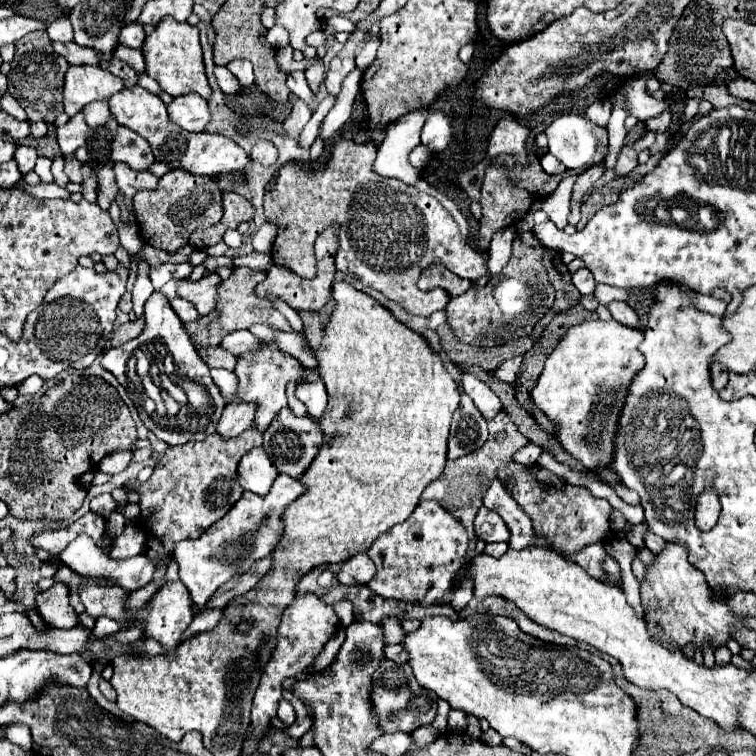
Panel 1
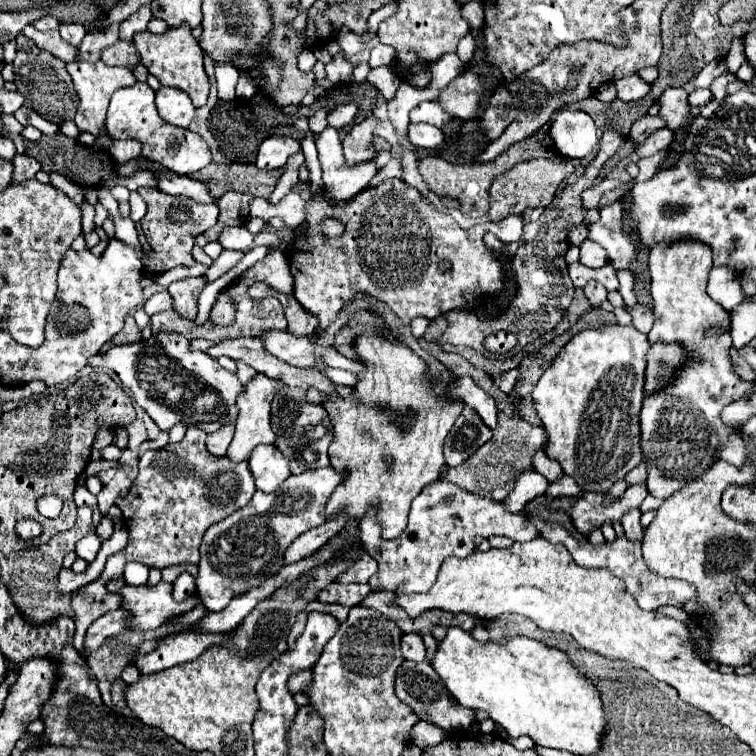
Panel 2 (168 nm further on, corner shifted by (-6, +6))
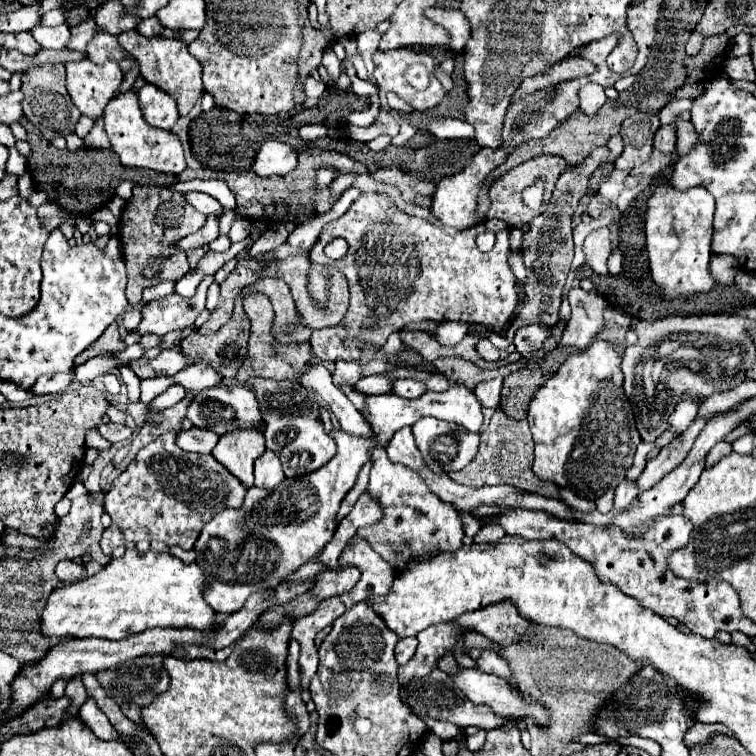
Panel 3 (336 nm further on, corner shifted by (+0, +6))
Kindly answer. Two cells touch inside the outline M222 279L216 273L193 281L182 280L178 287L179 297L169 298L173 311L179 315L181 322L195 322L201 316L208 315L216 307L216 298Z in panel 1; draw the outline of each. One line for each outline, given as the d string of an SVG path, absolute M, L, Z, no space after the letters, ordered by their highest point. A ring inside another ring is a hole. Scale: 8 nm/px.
M216 273L193 281L189 278L182 280L177 293L182 299L190 301L201 316L208 315L216 307L216 298L222 279Z
M181 297L169 298L169 303L173 307L173 311L179 315L181 322L195 322L201 317L201 314L197 312L195 306L186 299Z

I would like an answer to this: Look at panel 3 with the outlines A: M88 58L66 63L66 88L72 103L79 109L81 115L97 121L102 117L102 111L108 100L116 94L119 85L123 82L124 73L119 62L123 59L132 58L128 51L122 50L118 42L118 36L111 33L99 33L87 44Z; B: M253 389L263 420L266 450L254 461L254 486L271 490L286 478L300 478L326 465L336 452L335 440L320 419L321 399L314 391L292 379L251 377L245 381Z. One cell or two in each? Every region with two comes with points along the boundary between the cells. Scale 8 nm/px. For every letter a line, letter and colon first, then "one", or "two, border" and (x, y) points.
A: two, border (87, 58), (95, 63), (102, 63), (110, 59), (118, 63)
B: two, border (266, 450), (272, 450), (278, 457), (283, 474), (286, 477)

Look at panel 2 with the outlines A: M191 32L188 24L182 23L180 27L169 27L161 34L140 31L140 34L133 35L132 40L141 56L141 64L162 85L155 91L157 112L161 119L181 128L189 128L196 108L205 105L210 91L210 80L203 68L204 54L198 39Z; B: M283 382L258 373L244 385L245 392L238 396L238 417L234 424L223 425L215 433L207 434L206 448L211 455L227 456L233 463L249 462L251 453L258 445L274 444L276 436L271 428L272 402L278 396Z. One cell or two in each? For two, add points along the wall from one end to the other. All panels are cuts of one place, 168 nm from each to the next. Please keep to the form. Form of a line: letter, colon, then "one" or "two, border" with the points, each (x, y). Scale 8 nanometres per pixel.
A: two, border (162, 86), (166, 85), (182, 90), (191, 99), (195, 108)
B: two, border (234, 424), (232, 439), (226, 449), (226, 455)

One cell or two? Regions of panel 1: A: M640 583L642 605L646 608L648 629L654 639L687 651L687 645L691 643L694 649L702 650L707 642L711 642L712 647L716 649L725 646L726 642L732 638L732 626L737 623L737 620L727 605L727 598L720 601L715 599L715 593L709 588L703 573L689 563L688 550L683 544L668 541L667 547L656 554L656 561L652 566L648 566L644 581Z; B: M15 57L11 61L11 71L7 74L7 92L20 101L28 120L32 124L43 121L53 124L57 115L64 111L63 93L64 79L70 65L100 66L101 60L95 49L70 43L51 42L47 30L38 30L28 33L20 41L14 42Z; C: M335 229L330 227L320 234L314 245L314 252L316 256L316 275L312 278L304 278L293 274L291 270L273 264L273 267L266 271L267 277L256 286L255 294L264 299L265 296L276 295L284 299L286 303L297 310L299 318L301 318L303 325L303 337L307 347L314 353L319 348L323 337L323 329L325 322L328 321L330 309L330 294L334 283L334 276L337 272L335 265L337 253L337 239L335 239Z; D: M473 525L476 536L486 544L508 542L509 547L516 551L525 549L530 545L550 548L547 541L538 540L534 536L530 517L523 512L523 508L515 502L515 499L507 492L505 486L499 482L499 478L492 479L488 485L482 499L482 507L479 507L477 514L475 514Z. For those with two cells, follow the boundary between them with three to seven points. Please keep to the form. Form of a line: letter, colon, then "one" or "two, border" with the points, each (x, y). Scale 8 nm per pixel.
A: one
B: two, border (52, 42), (53, 49), (70, 64)
C: two, border (328, 304), (326, 303), (314, 311), (297, 310)
D: two, border (482, 506), (490, 508), (502, 519), (509, 533), (508, 541)

